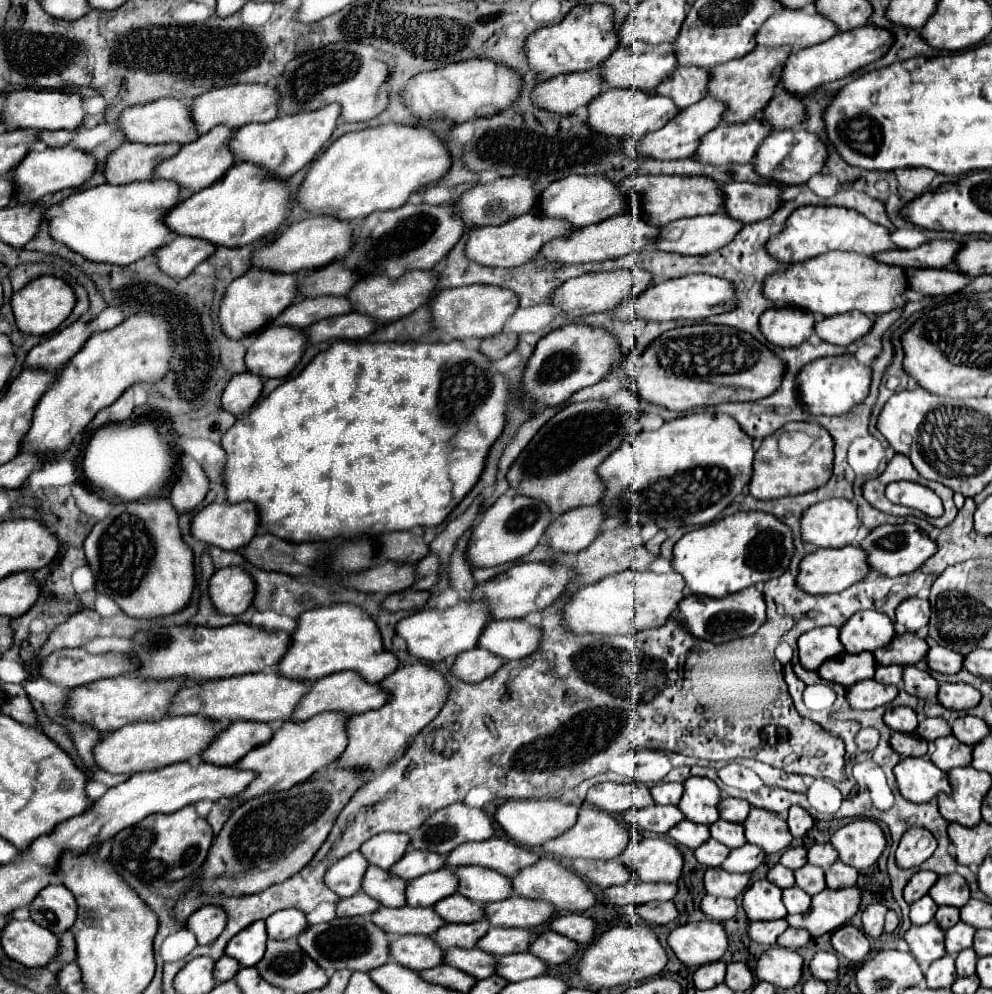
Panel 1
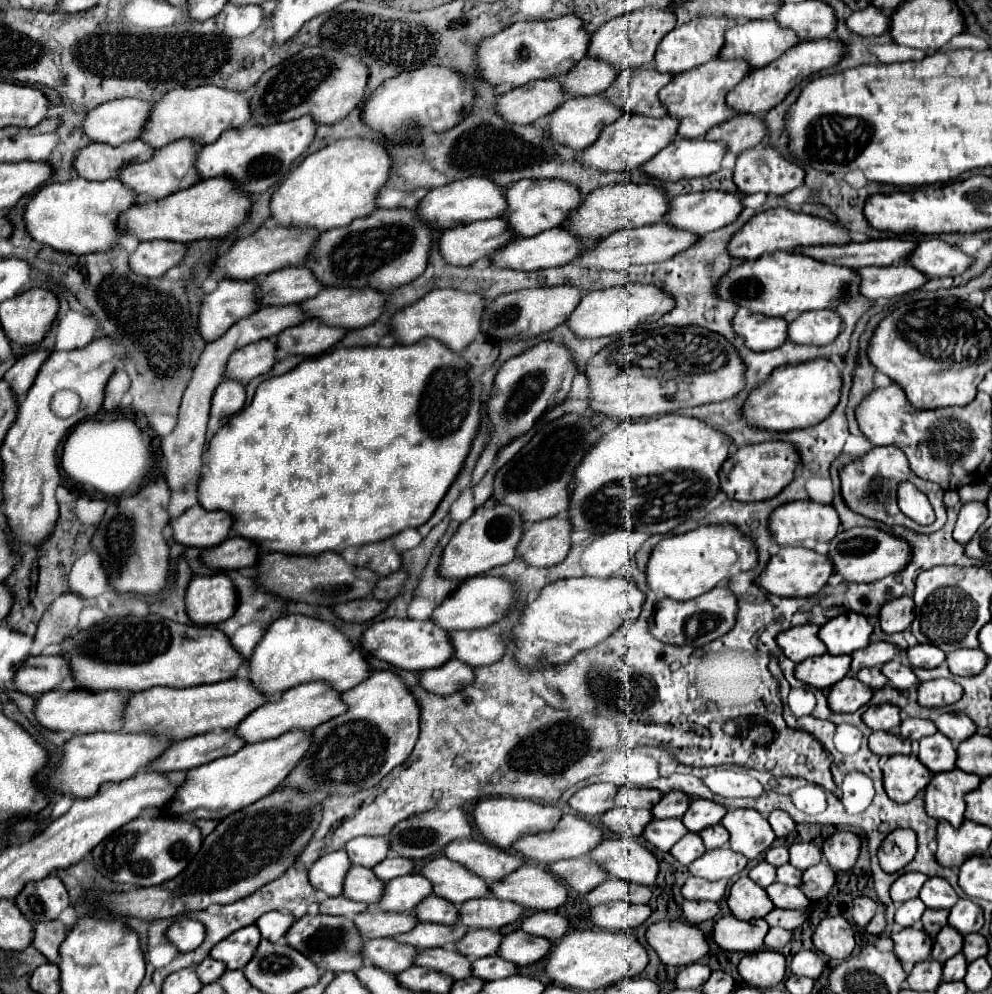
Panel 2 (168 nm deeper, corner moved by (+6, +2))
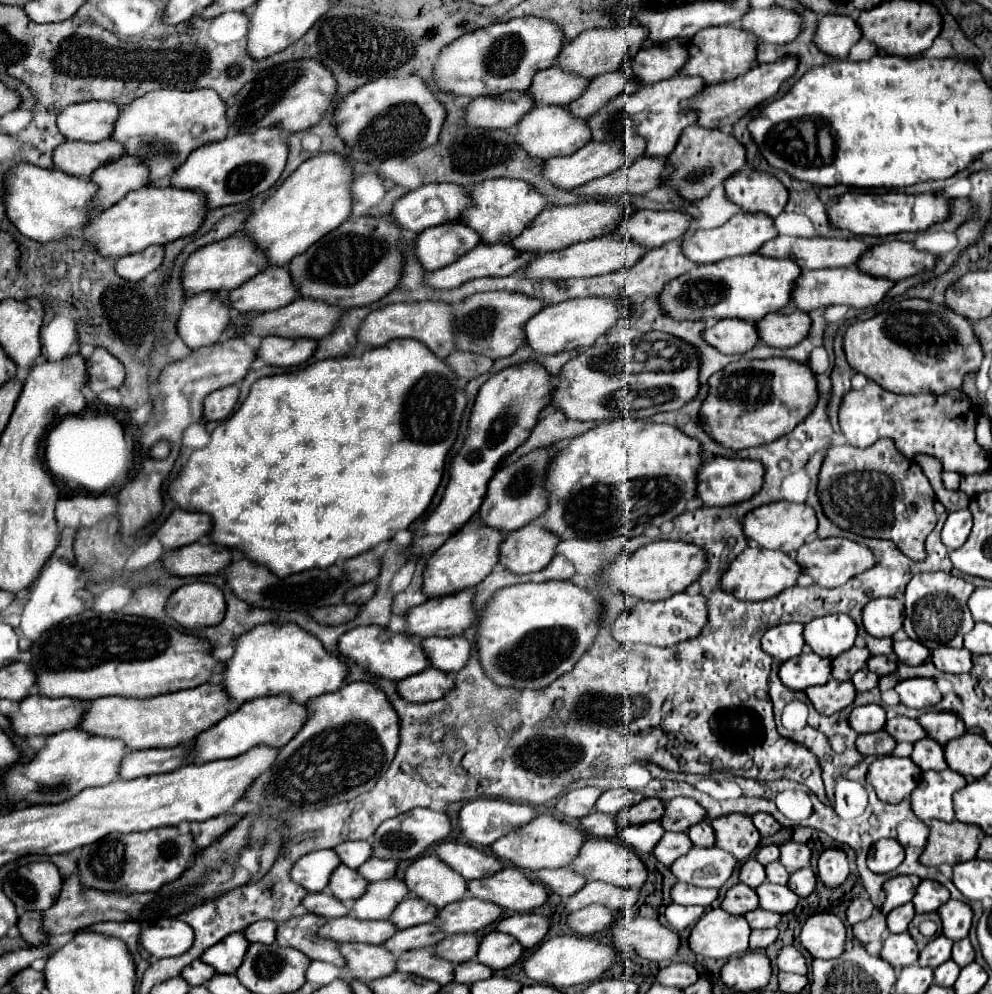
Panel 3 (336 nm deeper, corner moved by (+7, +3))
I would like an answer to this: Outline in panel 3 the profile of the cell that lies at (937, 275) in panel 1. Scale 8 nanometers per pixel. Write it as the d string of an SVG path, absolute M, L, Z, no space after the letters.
M858 267L814 269L814 271L804 271L800 281L796 283L794 305L804 311L814 311L818 307L830 307L830 305L850 305L850 307L862 309L862 307L880 303L892 287L894 287L894 281L868 275L868 273L860 271Z

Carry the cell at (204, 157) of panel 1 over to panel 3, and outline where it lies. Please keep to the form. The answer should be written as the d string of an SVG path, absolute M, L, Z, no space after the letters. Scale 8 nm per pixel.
M124 155L122 159L96 169L96 173L92 173L90 179L96 181L96 185L100 185L100 209L112 207L130 191L148 187L148 175L150 169L146 161L130 155Z

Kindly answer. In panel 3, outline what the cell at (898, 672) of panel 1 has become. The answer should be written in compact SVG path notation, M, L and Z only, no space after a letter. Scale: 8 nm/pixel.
M860 669L860 671L856 671L854 673L854 677L852 677L852 683L854 683L854 687L858 689L858 691L870 691L870 689L874 689L876 685L878 685L878 675L876 673L872 673L872 671L868 671L868 669Z

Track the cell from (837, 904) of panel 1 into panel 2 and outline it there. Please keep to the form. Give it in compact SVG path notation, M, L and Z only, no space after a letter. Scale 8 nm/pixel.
M773 908L765 916L765 922L769 926L795 930L795 928L799 928L805 922L805 918L807 918L807 910L781 910L781 908Z

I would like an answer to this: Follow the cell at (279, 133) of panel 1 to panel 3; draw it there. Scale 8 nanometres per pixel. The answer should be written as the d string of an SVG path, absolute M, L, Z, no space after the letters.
M268 127L268 129L258 129L254 133L236 133L232 137L226 137L216 143L202 145L200 149L192 151L190 157L176 169L172 175L172 185L180 189L200 189L206 199L208 199L208 209L222 207L222 205L234 205L234 203L246 203L250 197L256 197L276 185L280 179L288 159L288 133L280 127Z

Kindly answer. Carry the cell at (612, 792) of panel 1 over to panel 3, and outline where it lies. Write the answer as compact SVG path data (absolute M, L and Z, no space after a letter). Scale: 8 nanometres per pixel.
M580 787L580 789L568 791L556 803L556 809L570 819L582 819L594 811L594 805L600 795L602 795L600 787Z

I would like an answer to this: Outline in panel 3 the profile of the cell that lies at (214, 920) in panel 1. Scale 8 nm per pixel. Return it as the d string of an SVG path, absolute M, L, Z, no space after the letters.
M160 919L140 933L140 941L144 949L162 959L162 957L178 957L186 953L194 943L194 931L180 919Z

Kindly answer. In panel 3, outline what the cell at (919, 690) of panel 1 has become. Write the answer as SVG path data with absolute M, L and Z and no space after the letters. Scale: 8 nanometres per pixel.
M876 655L868 659L868 669L872 669L878 675L892 675L896 671L896 661L892 657L884 657L884 655Z

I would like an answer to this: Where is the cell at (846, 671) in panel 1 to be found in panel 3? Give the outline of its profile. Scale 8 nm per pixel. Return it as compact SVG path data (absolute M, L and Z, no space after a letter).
M804 653L794 659L788 659L780 665L780 679L786 687L790 689L808 689L812 685L824 685L832 675L832 659L830 657L820 657L816 653Z

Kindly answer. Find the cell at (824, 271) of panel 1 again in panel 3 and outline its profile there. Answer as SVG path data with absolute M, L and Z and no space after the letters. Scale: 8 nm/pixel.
M760 253L728 257L712 265L700 265L692 273L668 283L668 289L660 295L664 309L676 319L746 319L760 321L768 313L780 311L792 303L792 291L802 269L792 259L772 259Z

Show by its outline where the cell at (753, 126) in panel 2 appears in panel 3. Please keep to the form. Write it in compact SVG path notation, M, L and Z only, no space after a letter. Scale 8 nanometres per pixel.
M690 125L684 129L676 149L668 157L674 171L666 177L664 185L674 187L686 201L704 199L714 187L724 183L726 177L740 171L746 165L746 147L732 135L720 129L704 129L700 125Z

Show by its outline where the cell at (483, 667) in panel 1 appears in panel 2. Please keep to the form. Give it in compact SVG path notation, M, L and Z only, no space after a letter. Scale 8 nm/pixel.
M455 658L445 662L441 668L423 670L421 678L419 678L421 688L425 688L437 696L449 696L457 690L463 690L471 682L473 682L473 668L463 666L463 662L459 662Z

